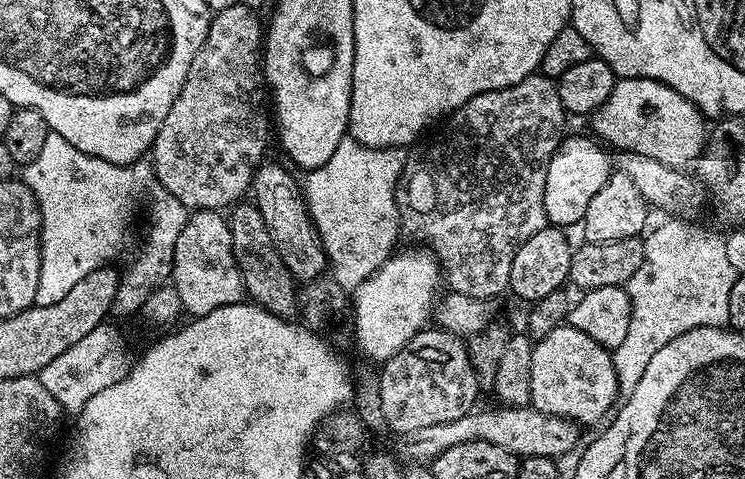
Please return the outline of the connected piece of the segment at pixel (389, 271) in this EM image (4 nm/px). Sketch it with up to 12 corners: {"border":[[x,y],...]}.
{"border":[[420,246],[356,288],[356,342],[389,360],[429,327],[442,284]]}

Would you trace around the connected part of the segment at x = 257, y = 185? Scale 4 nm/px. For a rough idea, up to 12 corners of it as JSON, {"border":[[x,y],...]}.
{"border":[[276,164],[250,192],[282,262],[317,279],[326,253],[301,181]]}

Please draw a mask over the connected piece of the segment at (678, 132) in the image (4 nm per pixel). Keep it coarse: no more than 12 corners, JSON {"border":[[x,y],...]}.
{"border":[[617,79],[591,113],[609,149],[691,165],[706,120],[678,90]]}

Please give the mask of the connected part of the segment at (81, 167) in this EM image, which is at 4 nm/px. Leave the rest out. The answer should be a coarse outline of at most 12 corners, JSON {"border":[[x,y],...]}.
{"border":[[49,131],[22,179],[44,249],[35,306],[112,262],[152,203],[112,312],[171,277],[190,212],[147,159],[111,164]]}

